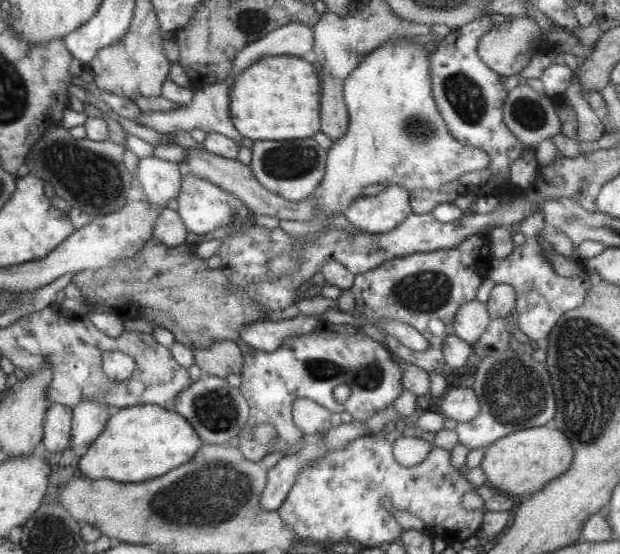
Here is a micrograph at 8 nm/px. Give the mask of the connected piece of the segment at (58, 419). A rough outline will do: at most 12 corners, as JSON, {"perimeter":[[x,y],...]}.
{"perimeter":[[50,403],[41,442],[52,455],[68,449],[72,408]]}

